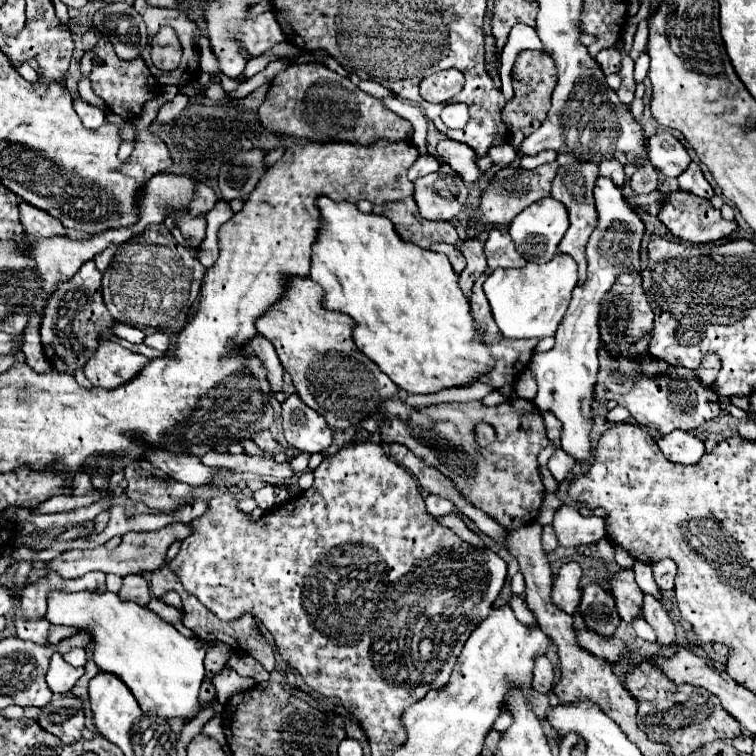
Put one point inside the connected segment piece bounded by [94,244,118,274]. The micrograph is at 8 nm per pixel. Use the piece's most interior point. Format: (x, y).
(102, 260)

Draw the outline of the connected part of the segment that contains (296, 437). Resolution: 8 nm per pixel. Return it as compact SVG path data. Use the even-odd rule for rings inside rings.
M296 393L282 403L282 425L286 441L306 453L324 453L332 443L332 431L324 417L300 401Z

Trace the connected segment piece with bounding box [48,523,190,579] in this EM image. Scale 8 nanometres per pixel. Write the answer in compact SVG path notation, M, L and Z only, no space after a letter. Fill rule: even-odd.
M176 523L172 527L164 527L160 531L150 531L150 533L126 533L124 541L114 549L108 551L106 547L96 547L96 549L74 549L74 551L64 551L60 557L48 561L48 571L56 571L66 579L82 577L84 573L90 571L104 571L104 573L114 573L120 577L132 575L132 573L144 573L144 571L154 571L164 565L164 557L168 547L176 539L184 539L190 535L190 529L184 523Z

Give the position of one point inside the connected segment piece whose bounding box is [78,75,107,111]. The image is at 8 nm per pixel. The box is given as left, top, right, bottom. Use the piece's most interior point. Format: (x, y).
(84, 86)

